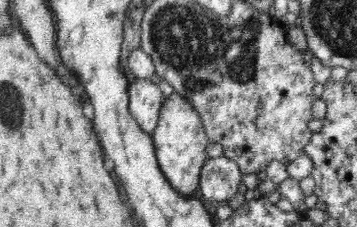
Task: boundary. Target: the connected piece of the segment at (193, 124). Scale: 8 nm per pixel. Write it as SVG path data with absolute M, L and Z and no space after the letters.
M172 92L162 105L158 125L152 133L157 162L165 179L180 194L192 196L199 187L201 167L207 160L207 145L209 144L201 119L187 98Z

